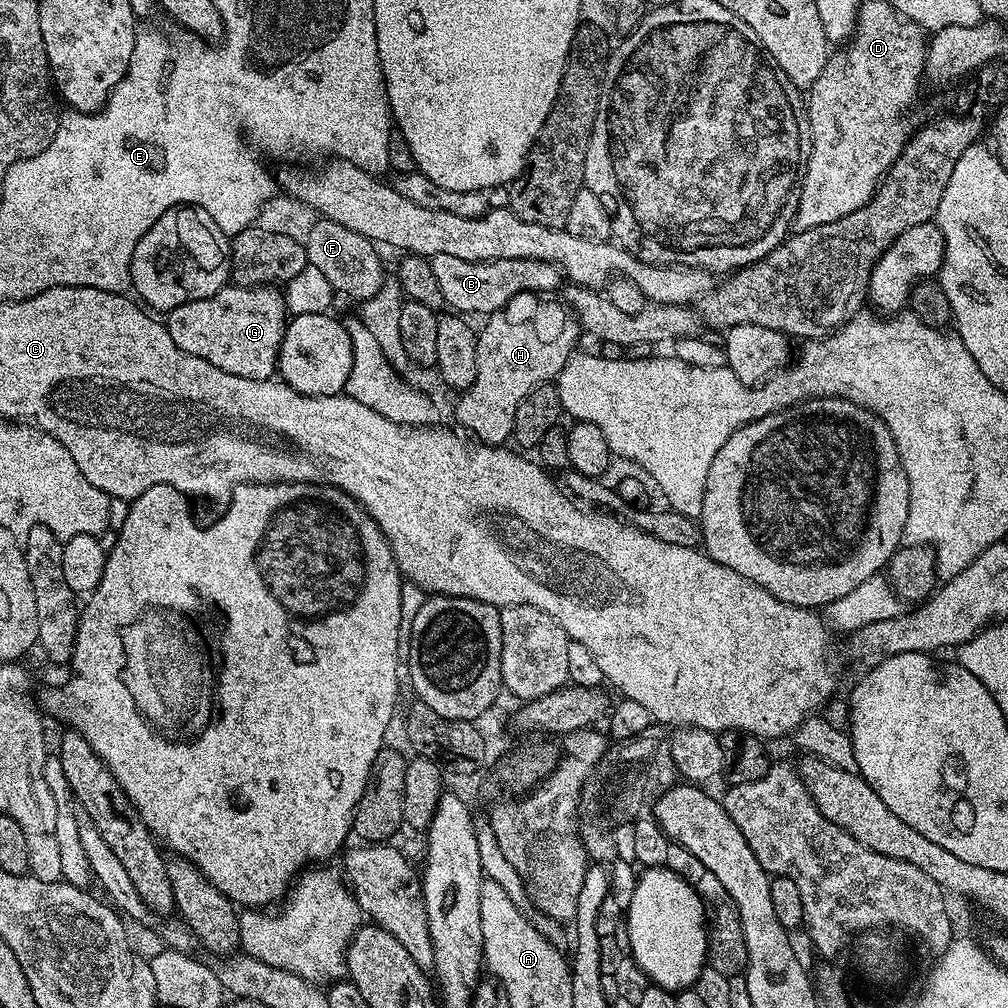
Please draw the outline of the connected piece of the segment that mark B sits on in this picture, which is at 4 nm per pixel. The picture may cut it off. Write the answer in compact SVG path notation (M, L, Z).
M450 254L431 257L434 278L442 290L442 298L449 309L457 313L470 311L496 312L510 298L523 292L552 294L561 287L562 273L555 264L530 258L502 258L501 260L463 260Z

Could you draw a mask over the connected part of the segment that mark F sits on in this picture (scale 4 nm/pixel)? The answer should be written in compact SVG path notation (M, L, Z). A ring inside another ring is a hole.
M319 217L308 236L303 240L304 249L307 250L307 260L309 265L317 268L327 280L330 281L335 293L356 298L358 302L370 299L378 292L386 279L386 273L382 268L382 262L378 256L379 249L371 240L357 231L350 230L349 227L342 226L341 223L334 222L332 219Z

